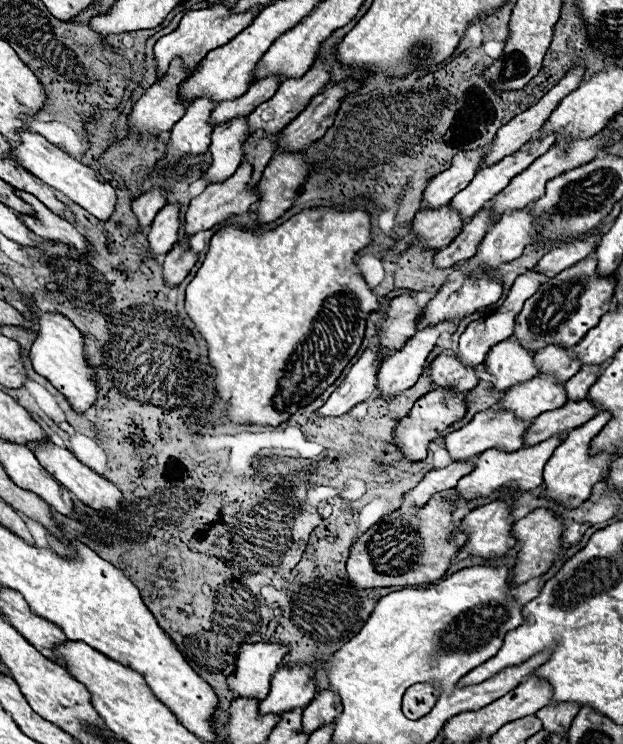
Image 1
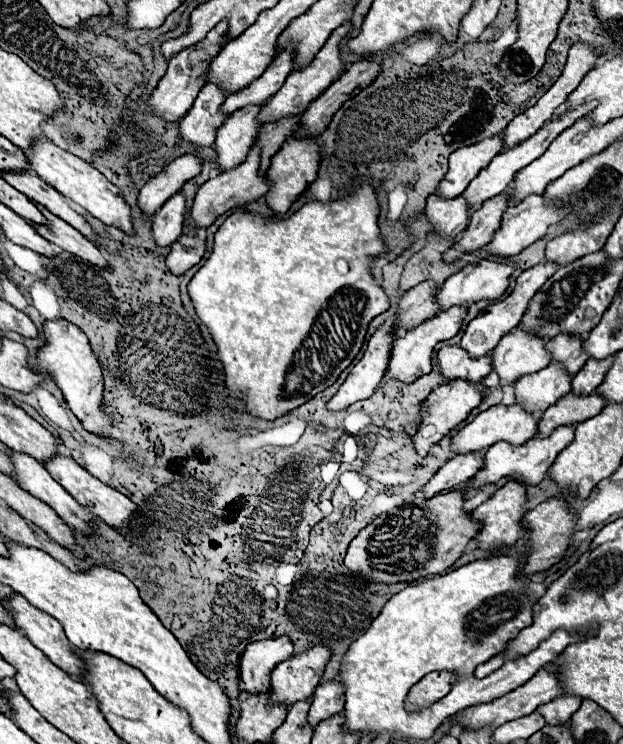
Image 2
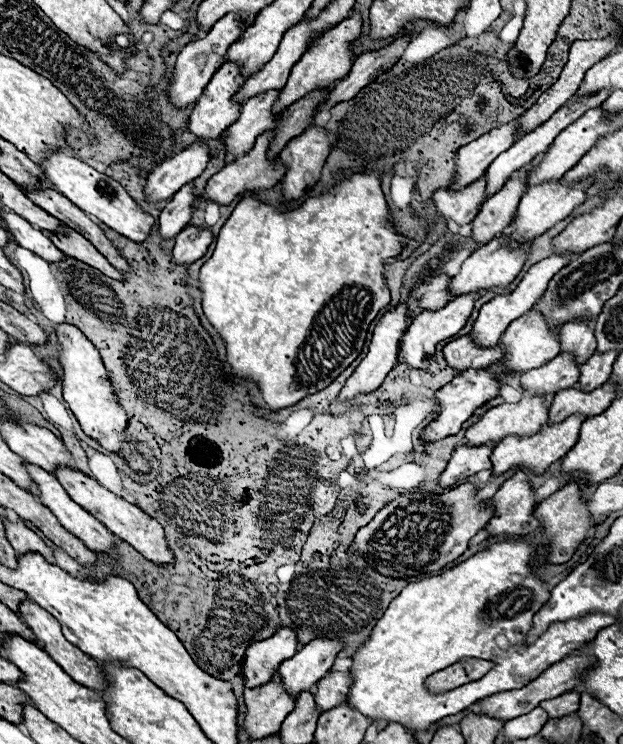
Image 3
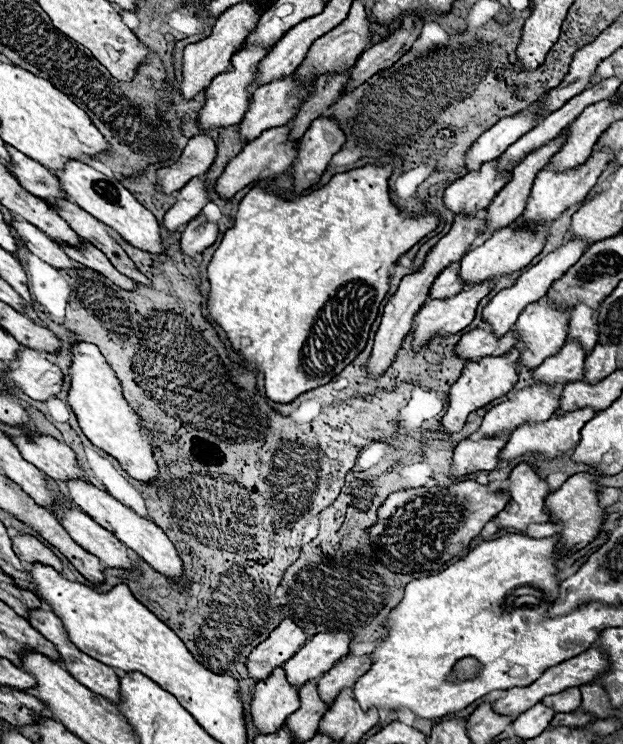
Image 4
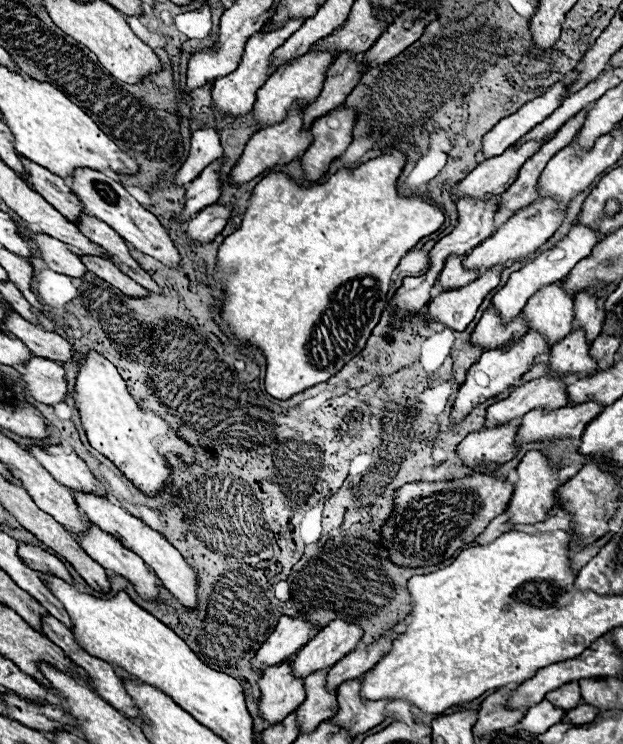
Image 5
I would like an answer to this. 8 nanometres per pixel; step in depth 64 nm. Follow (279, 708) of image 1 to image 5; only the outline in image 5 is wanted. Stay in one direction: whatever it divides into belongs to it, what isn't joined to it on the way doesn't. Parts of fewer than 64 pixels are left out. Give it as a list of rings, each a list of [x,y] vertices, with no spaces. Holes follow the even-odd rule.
[[[342,620],[330,622],[298,650],[296,658],[290,662],[292,674],[296,678],[306,678],[318,670],[330,670],[334,662],[354,650],[358,638],[362,638],[362,630],[358,630],[358,626]]]

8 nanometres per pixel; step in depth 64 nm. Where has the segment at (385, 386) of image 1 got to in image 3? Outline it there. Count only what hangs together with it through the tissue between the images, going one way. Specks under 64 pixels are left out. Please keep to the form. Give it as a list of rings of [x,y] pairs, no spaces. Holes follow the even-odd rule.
[[[466,294],[464,298],[454,298],[452,302],[448,302],[442,310],[436,312],[422,312],[416,316],[416,322],[412,322],[408,326],[408,330],[404,332],[402,340],[400,340],[400,350],[398,350],[398,364],[406,364],[408,368],[420,368],[420,370],[428,370],[430,366],[430,356],[436,352],[436,344],[442,340],[452,338],[454,334],[458,334],[466,322],[468,316],[474,308],[474,302],[480,298],[482,294]]]

